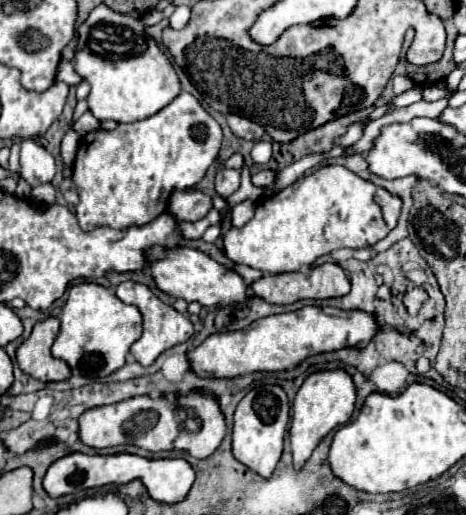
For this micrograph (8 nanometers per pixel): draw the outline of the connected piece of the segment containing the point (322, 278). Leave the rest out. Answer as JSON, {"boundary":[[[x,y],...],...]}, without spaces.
{"boundary":[[[326,262],[326,264],[310,268],[308,272],[282,272],[282,274],[262,276],[250,284],[250,290],[254,296],[258,296],[266,302],[272,302],[272,304],[294,304],[298,300],[308,300],[308,298],[310,300],[324,300],[324,298],[344,296],[350,292],[350,282],[338,264]]]}

